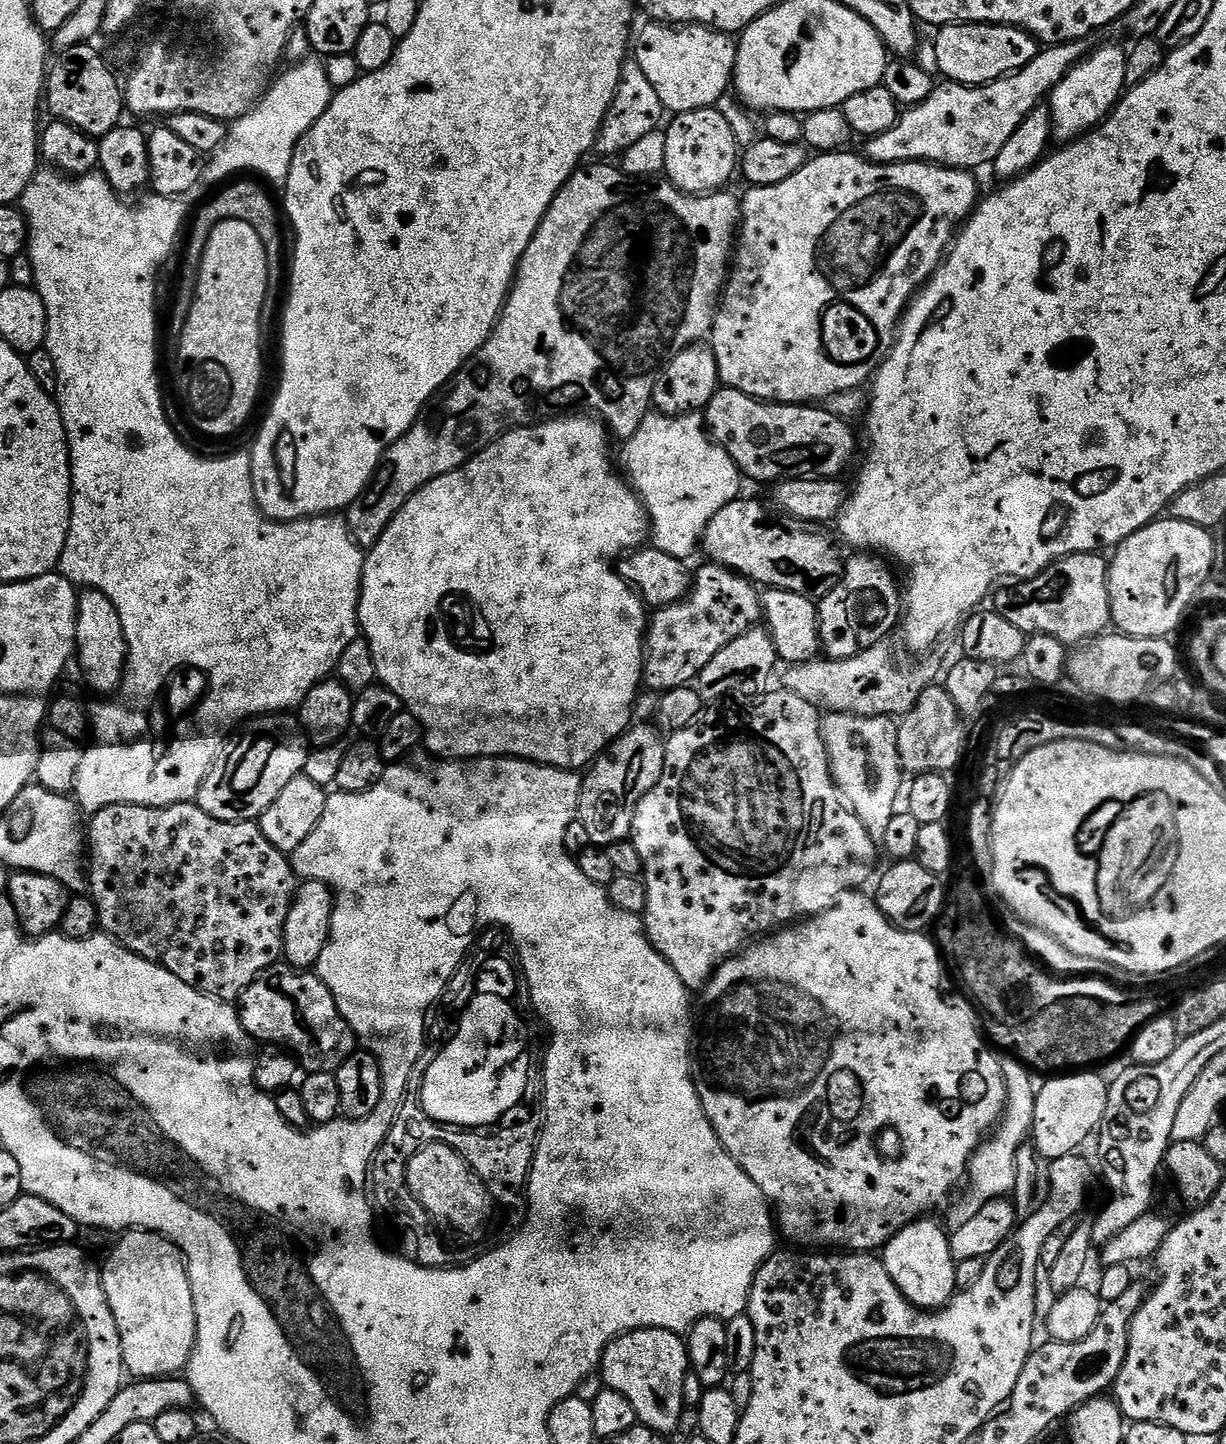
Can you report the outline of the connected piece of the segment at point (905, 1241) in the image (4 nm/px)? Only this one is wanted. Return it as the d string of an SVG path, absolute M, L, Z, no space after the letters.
M921 1218L894 1234L882 1249L884 1268L898 1286L898 1290L921 1310L943 1308L958 1289L956 1286L957 1261L952 1259L949 1233L943 1232L932 1218Z

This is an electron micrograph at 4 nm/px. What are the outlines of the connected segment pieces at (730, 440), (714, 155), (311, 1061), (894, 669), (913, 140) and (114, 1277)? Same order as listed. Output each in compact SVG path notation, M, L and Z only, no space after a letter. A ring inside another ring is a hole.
M721 387L702 415L709 437L722 445L747 479L779 482L840 478L856 456L853 425L811 403L773 404Z
M713 106L710 108L703 108L702 110L690 110L689 112L678 112L675 113L667 121L666 124L666 166L663 170L663 175L668 179L672 185L674 185L679 192L686 192L689 196L703 196L710 192L721 191L725 187L724 184L733 175L734 177L738 172L738 145L736 139L734 138L734 130L730 130L730 125L727 124L726 118L722 118L719 107Z
M287 962L275 964L273 968L262 970L254 982L243 992L238 1001L240 1021L253 1041L264 1046L283 1048L296 1057L299 1067L305 1073L336 1072L357 1051L358 1041L352 1033L351 1026L342 1018L338 1006L334 1002L334 994L321 982L320 977L308 970L293 968Z
M880 641L854 658L827 660L817 658L787 667L781 687L807 700L823 713L850 713L851 716L902 718L914 708L926 689L941 677L944 665L936 654L923 657L918 666L898 666L887 641Z
M1095 39L1068 40L1065 44L1050 44L1041 47L1039 54L1026 66L1019 68L1017 72L1011 72L1009 76L1003 76L1000 80L991 80L983 86L970 84L954 84L940 82L935 85L926 98L926 102L915 104L912 108L904 108L901 111L898 122L886 134L867 137L868 144L862 149L863 155L876 164L901 164L902 162L914 162L923 160L925 164L940 164L943 168L963 168L965 170L977 170L983 166L991 165L998 158L998 150L1006 146L1010 134L1018 130L1022 118L1030 114L1039 104L1045 103L1051 97L1053 90L1070 74L1078 62L1085 60L1094 49L1098 47Z
M143 1230L125 1231L117 1240L120 1241L116 1249L109 1254L108 1261L102 1264L102 1287L118 1326L125 1369L131 1375L133 1372L133 1377L146 1380L183 1373L196 1345L196 1311L188 1265L180 1247L157 1232Z

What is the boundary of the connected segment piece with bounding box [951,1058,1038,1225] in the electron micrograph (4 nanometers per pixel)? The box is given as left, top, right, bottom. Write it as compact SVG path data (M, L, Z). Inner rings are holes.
M1015 1058L1000 1060L1000 1069L1004 1075L1005 1098L1004 1115L998 1127L981 1143L972 1160L968 1164L966 1173L967 1183L972 1183L972 1196L964 1200L952 1212L953 1225L966 1222L966 1218L972 1218L976 1209L986 1200L999 1200L1007 1197L1015 1186L1015 1155L1020 1147L1029 1139L1032 1123L1034 1122L1034 1102L1038 1091L1037 1085L1032 1085L1029 1069Z

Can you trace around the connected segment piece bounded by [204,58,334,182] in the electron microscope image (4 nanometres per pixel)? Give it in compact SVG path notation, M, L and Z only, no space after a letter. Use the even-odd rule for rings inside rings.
M309 58L301 64L291 65L287 70L289 72L281 71L273 79L255 108L231 121L224 145L217 152L211 153L207 161L205 181L227 181L237 174L256 174L252 172L261 172L265 181L287 181L290 162L294 158L298 142L314 126L314 122L322 118L334 95L330 78L326 78L326 70L319 59Z

